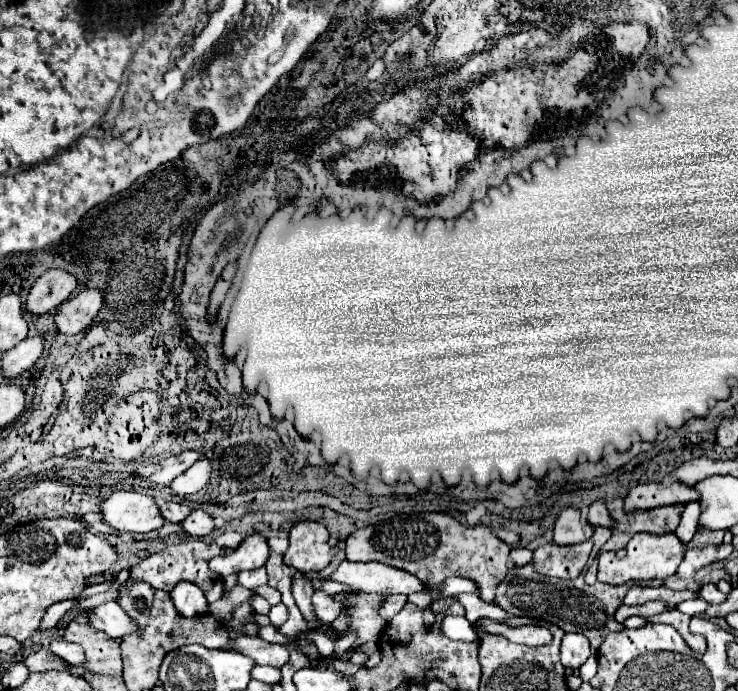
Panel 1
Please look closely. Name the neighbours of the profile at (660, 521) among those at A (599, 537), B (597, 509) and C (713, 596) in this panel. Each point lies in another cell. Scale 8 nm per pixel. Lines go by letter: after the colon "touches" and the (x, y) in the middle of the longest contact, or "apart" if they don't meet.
A: touches (610, 536)
B: touches (609, 513)
C: apart

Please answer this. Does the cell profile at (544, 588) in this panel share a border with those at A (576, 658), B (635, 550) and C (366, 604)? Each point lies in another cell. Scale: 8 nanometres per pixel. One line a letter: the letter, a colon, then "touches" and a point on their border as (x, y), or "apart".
A: touches (585, 636)
B: touches (610, 584)
C: apart

